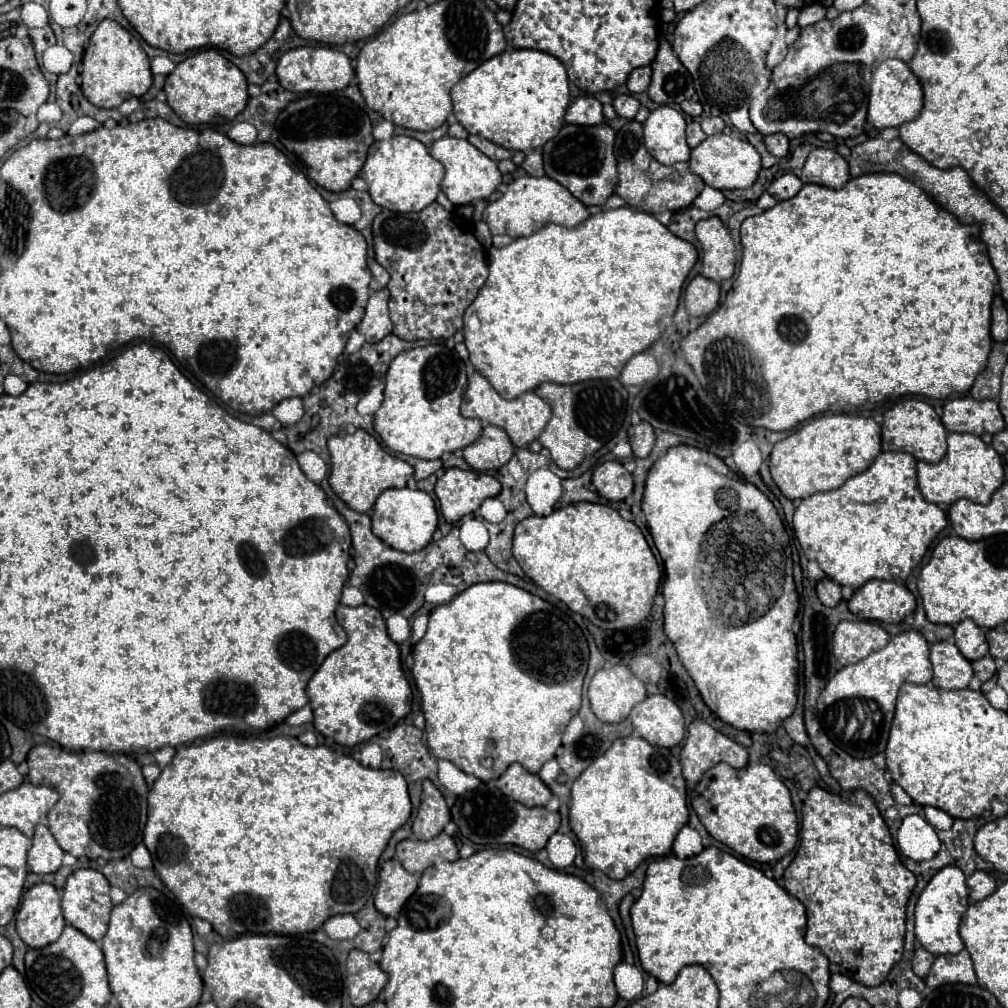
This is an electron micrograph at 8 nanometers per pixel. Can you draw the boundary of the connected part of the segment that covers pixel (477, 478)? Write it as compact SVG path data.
M449 468L435 484L441 512L451 524L457 524L465 514L475 512L485 498L497 496L499 492L501 484L493 476L461 468Z

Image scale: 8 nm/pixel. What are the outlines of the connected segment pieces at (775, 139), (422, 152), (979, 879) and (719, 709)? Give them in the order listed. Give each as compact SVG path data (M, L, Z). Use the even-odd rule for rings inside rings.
M769 134L765 136L765 144L773 156L785 158L789 154L789 138L785 134Z
M393 136L389 140L373 142L361 170L361 178L367 182L373 202L393 212L421 212L429 206L439 194L443 174L443 164L431 158L427 148L411 136Z
M975 870L967 878L967 886L969 886L969 892L971 892L971 900L983 900L989 894L993 894L993 890L997 888L997 880L983 870Z
M677 444L671 446L649 470L647 482L645 482L645 494L643 494L643 514L647 518L649 532L653 536L653 542L663 558L665 566L665 584L663 584L663 596L665 596L665 634L671 638L671 642L677 648L677 654L683 662L683 666L689 670L691 678L695 680L703 700L707 706L727 724L749 730L749 732L775 732L777 726L793 714L797 704L797 638L793 634L793 622L799 606L799 598L793 584L793 560L789 562L789 536L785 532L783 520L777 514L771 500L753 484L749 486L747 480L743 480L739 474L729 470L729 466L715 456L713 452L699 450L695 446Z

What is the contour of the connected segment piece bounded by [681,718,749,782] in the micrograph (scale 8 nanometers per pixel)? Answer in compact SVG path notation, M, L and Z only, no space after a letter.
M695 718L691 722L685 746L681 750L685 780L699 782L701 776L717 762L727 762L733 768L745 768L747 758L749 754L745 746L711 728L705 720Z

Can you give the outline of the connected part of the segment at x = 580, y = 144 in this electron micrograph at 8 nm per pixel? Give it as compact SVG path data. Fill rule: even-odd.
M603 122L593 128L565 124L559 134L543 146L545 174L565 186L585 206L605 206L617 184L615 132Z

